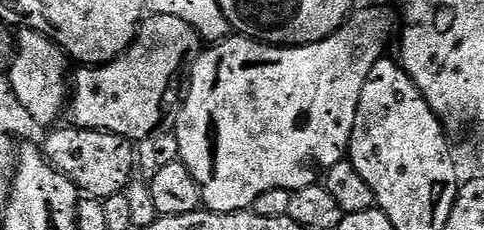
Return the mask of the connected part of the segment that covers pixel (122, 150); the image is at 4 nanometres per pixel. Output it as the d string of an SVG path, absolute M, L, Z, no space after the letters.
M54 126L49 129L46 141L41 141L40 147L46 155L46 163L55 168L57 172L63 172L74 185L78 187L79 193L99 201L112 198L112 194L125 192L126 188L135 179L134 176L134 148L131 141L125 140L123 136L117 136L111 132L97 132L91 128L75 128L73 126Z

